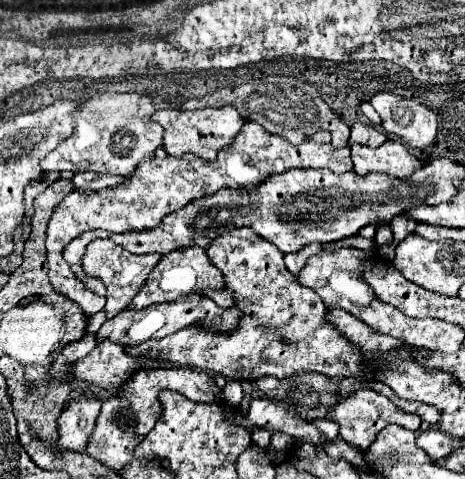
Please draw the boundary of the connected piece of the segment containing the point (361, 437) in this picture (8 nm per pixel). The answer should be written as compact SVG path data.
M358 389L354 391L348 399L344 399L340 405L332 407L332 411L328 413L328 419L338 423L340 425L340 437L348 443L348 445L354 445L358 449L368 449L372 445L372 441L376 439L376 435L390 423L396 423L404 429L410 429L410 431L418 431L420 429L420 423L422 419L418 415L410 415L410 413L404 413L402 409L398 409L388 397L372 391L372 389Z

